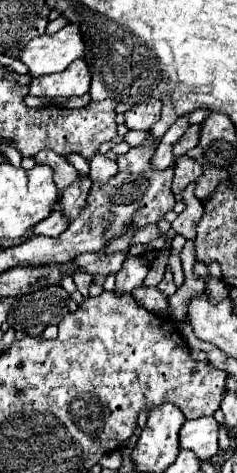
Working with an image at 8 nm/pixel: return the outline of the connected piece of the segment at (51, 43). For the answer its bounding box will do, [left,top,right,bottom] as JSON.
[20,23,84,77]

